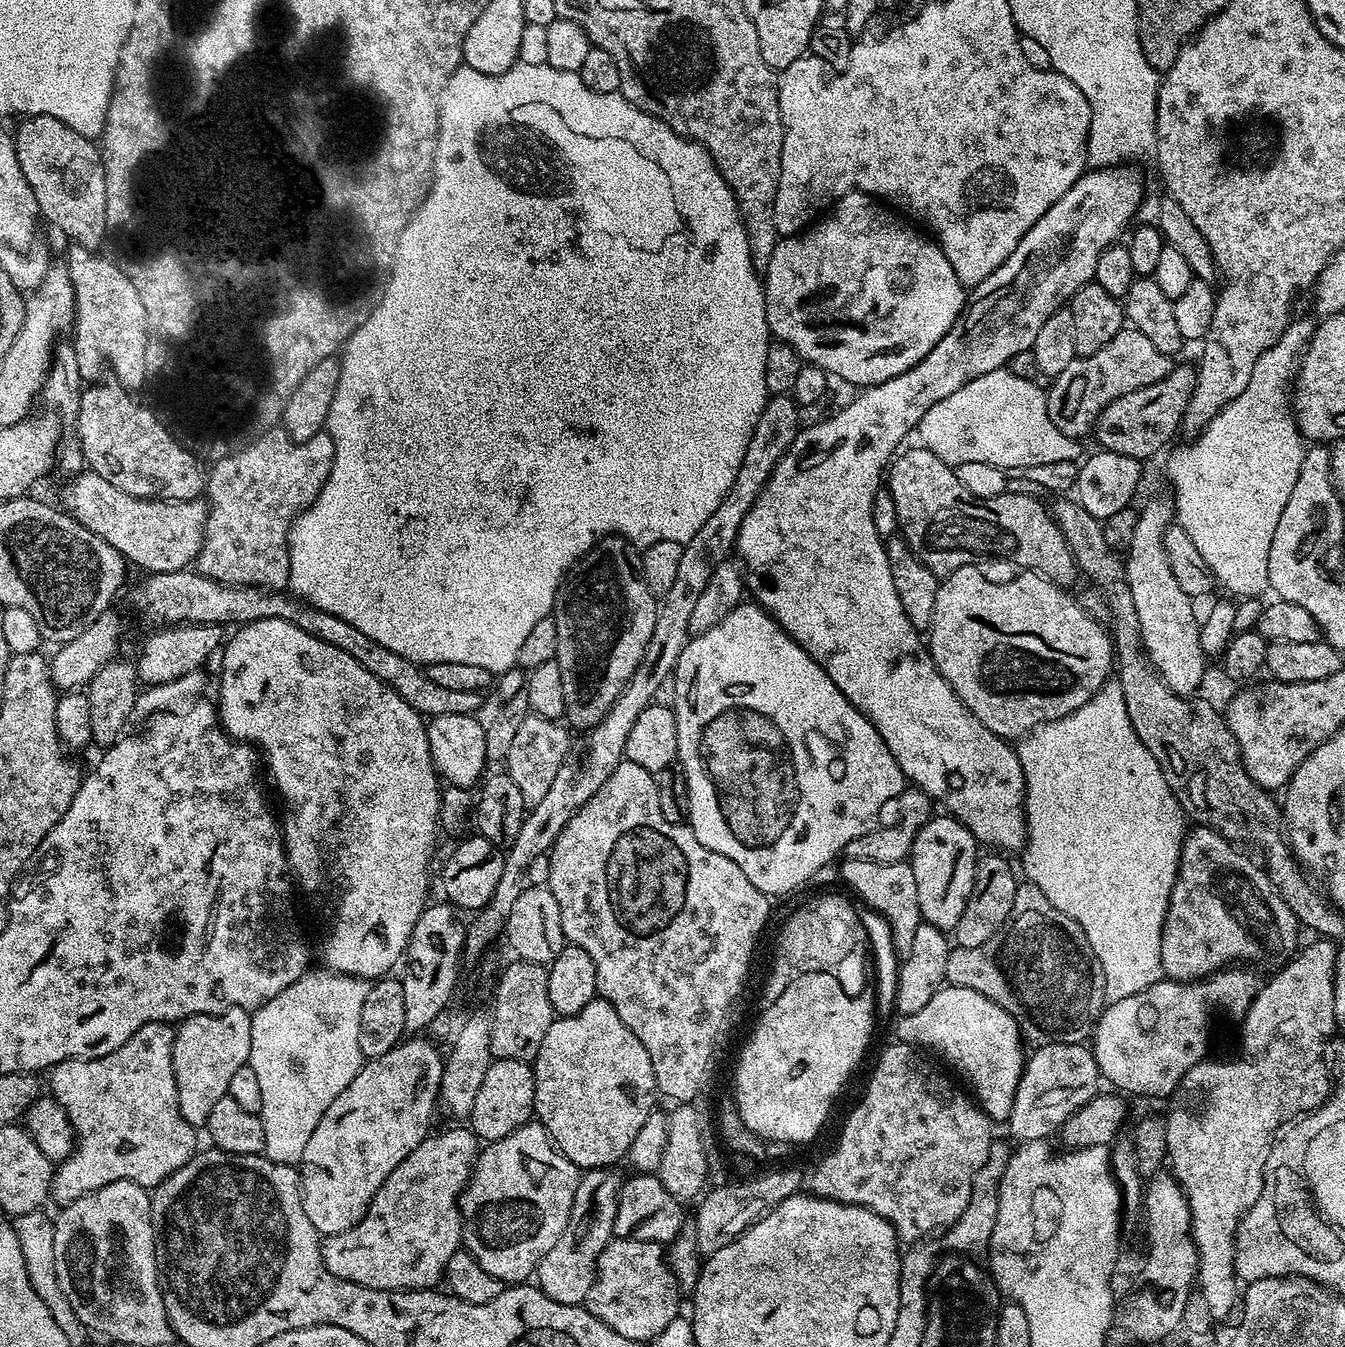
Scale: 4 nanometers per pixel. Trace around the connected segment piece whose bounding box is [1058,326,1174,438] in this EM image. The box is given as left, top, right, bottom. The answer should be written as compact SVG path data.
M1131 326L1125 327L1124 331L1117 334L1098 354L1073 360L1071 371L1076 372L1076 376L1067 377L1069 380L1064 388L1060 416L1058 412L1061 430L1068 436L1081 438L1080 436L1086 435L1091 428L1093 431L1099 425L1104 411L1113 402L1140 388L1158 383L1173 367L1173 361L1169 357L1154 350L1154 345L1150 338L1146 338L1146 334Z

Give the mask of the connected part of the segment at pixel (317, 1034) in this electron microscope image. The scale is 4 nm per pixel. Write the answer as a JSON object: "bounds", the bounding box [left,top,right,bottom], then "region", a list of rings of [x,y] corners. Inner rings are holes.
{"bounds":[250,974,369,1165],"region":[[[305,974],[301,976],[299,980],[295,980],[289,988],[284,990],[282,994],[276,996],[275,999],[268,1003],[261,1005],[251,1013],[252,1059],[250,1066],[254,1070],[254,1074],[258,1074],[258,1082],[262,1086],[262,1092],[264,1094],[264,1112],[266,1113],[266,1123],[264,1126],[266,1142],[264,1143],[264,1152],[268,1159],[276,1164],[299,1165],[302,1154],[306,1150],[306,1144],[310,1142],[310,1136],[314,1134],[320,1121],[329,1112],[333,1111],[334,1105],[337,1103],[340,1095],[348,1089],[350,1082],[354,1082],[354,1078],[366,1064],[366,1057],[360,1045],[360,1027],[362,1026],[364,1004],[368,1001],[369,985],[357,977],[343,974],[327,974],[328,976],[312,975]]]}

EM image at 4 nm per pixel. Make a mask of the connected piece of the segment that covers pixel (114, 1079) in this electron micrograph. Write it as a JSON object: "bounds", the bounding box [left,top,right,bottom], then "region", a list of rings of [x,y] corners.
{"bounds":[47,1024,198,1206],"region":[[[147,1024],[117,1052],[93,1060],[63,1060],[52,1067],[47,1087],[48,1084],[52,1087],[52,1099],[66,1110],[78,1141],[78,1147],[55,1169],[52,1179],[51,1195],[55,1199],[57,1196],[64,1206],[119,1180],[130,1180],[152,1190],[155,1184],[163,1185],[180,1169],[193,1163],[198,1132],[186,1122],[180,1109],[176,1070],[172,1065],[173,1045],[174,1032],[168,1024]]]}

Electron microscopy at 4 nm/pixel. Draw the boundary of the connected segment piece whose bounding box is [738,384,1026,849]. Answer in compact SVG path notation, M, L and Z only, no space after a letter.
M878 384L867 389L868 396L860 396L857 398L853 404L848 404L844 409L841 410L837 416L832 416L829 420L820 420L817 424L812 424L805 427L803 430L797 432L796 440L793 442L789 448L788 453L780 459L780 462L776 469L772 472L772 476L768 479L768 485L764 488L763 494L756 499L756 505L750 510L750 514L746 514L746 518L742 522L740 527L740 538L738 541L738 556L740 552L739 559L742 561L743 567L746 569L747 575L750 577L752 575L752 592L754 595L755 603L759 604L765 612L769 613L773 620L780 625L781 628L787 631L790 639L795 640L801 648L804 649L804 653L807 656L812 657L813 660L817 661L821 668L827 671L827 674L830 679L834 682L834 686L838 686L838 690L842 695L852 703L859 710L867 720L872 723L878 730L878 734L881 738L888 744L888 749L892 754L894 754L896 761L898 762L901 770L904 772L905 777L915 787L919 788L920 791L926 793L928 796L931 796L933 801L940 802L944 800L944 804L949 813L955 819L959 820L961 824L966 825L969 830L974 834L974 838L981 845L984 844L997 844L1000 848L1020 848L1023 849L1026 844L1026 811L1024 808L1024 770L1022 768L1022 762L1020 761L1020 753L1015 747L1011 748L1009 741L1003 736L996 736L992 731L990 731L982 721L979 720L976 716L973 716L971 712L968 711L968 707L961 702L961 700L956 696L956 691L951 688L946 682L946 678L941 672L936 669L935 662L932 661L932 653L927 647L920 648L920 636L921 633L915 626L910 622L910 618L906 616L906 610L902 608L902 598L898 594L898 590L894 588L894 578L892 577L892 567L888 561L888 549L886 547L885 541L878 534L878 530L874 526L874 504L876 502L876 493L881 491L882 481L886 476L886 464L884 468L884 463L891 461L893 456L888 452L888 398L886 398L886 386L885 384Z

